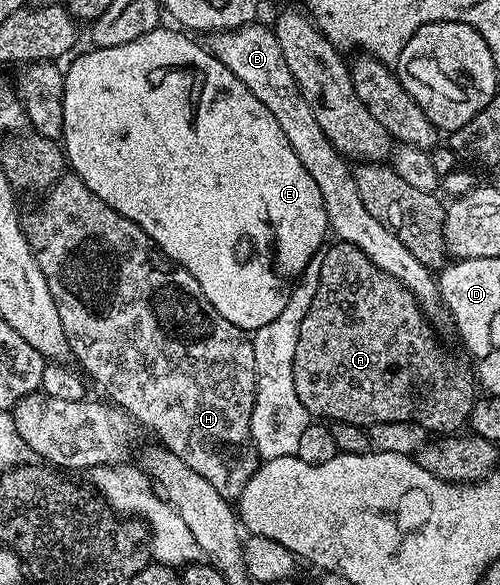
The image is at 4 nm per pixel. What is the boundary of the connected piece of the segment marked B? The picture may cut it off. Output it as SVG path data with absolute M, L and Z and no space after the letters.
M249 24L239 26L236 30L213 33L210 43L212 55L226 64L226 68L230 68L230 72L234 72L234 76L238 76L238 80L242 80L242 84L246 84L246 88L250 88L250 92L254 92L254 96L258 96L258 100L270 108L286 140L290 140L290 148L294 148L298 160L302 160L302 168L306 168L314 184L318 184L318 192L322 192L322 204L326 204L326 208L356 208L362 205L349 159L337 152L326 132L322 132L318 120L314 120L314 111L310 109L310 104L306 104L306 96L302 96L298 80L294 80L286 59L282 57L282 47L276 39L275 29L268 27L267 30L260 25Z

